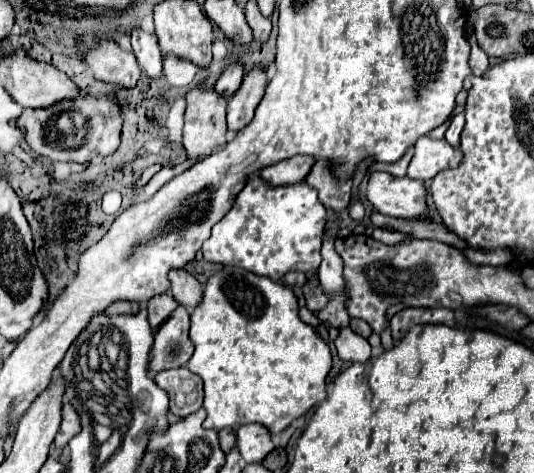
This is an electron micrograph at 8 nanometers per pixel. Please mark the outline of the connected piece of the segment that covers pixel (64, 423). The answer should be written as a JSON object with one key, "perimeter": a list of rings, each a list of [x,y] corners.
{"perimeter":[[[69,402],[63,404],[63,420],[61,420],[61,428],[53,440],[53,444],[57,448],[65,448],[67,442],[81,430],[81,424],[79,424],[79,416],[77,412],[73,410],[73,406]]]}

